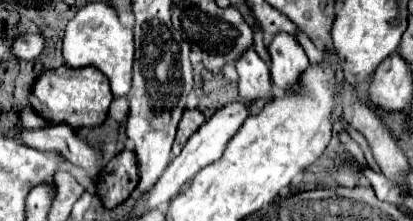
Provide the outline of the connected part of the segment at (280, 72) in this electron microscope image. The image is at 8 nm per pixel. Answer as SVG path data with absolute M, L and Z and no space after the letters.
M276 34L274 40L268 46L272 62L270 62L270 72L272 72L272 82L284 90L296 90L302 72L310 66L306 52L298 44L298 40L290 34Z

